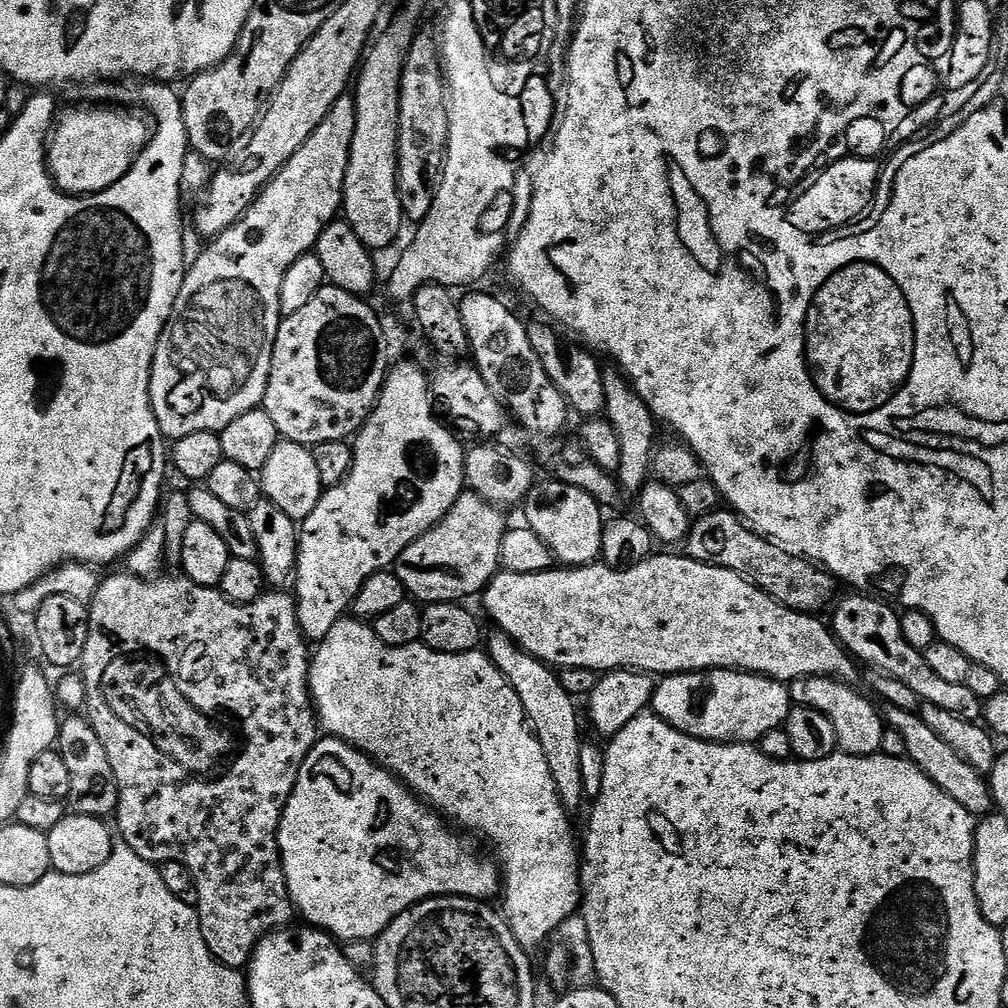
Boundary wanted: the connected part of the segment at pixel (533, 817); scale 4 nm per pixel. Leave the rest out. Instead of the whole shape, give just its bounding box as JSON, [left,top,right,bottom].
[308,618,582,952]

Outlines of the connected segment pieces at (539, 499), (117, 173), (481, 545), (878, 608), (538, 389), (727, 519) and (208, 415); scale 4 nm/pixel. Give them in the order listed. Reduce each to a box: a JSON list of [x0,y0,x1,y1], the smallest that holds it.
[[522,478,606,568],[46,106,150,196],[394,491,506,605],[830,594,982,722],[458,290,570,436],[686,510,838,614],[150,94,356,442]]

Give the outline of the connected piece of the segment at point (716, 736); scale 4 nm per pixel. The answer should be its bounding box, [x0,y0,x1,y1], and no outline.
[650,668,793,744]

